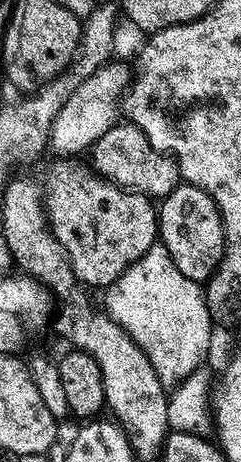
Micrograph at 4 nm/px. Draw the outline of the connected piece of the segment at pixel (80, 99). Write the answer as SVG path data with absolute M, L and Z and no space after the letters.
M108 61L99 67L97 73L85 77L76 91L69 96L69 101L61 105L61 113L57 113L57 121L51 126L50 150L59 152L65 157L82 156L95 142L121 119L121 100L133 82L133 71L123 63Z

